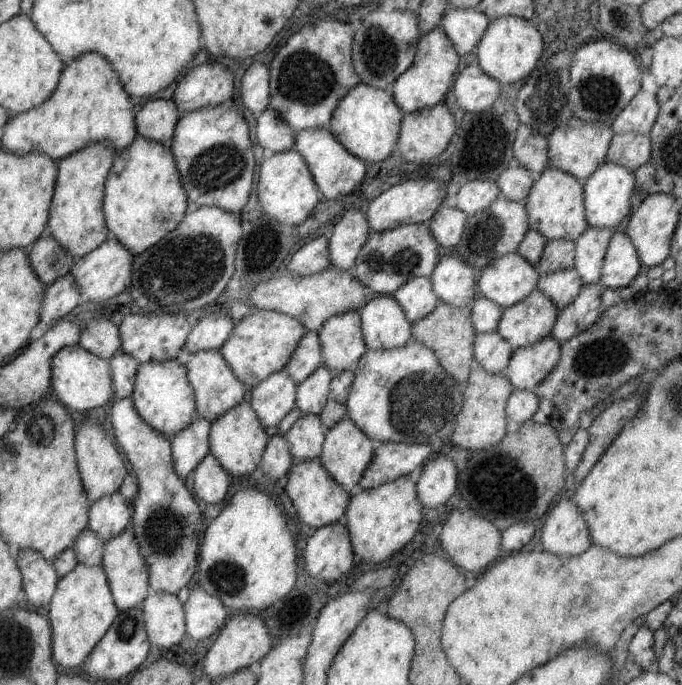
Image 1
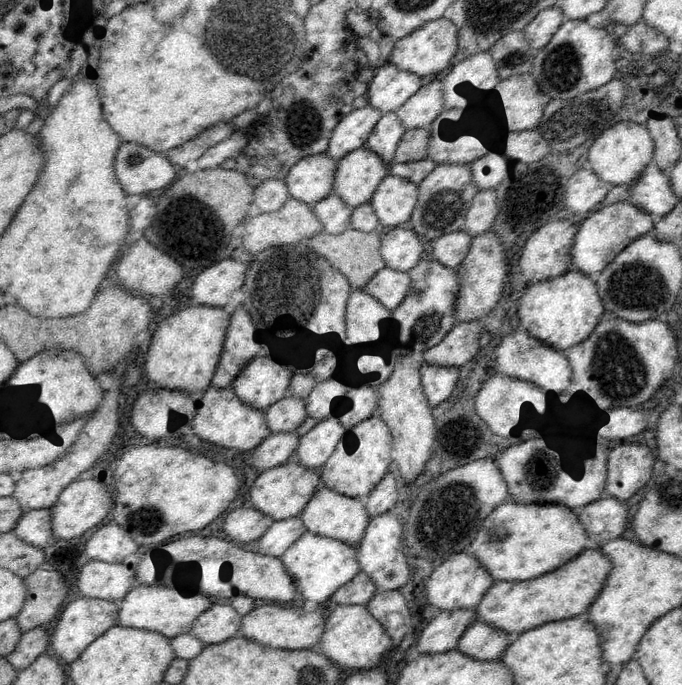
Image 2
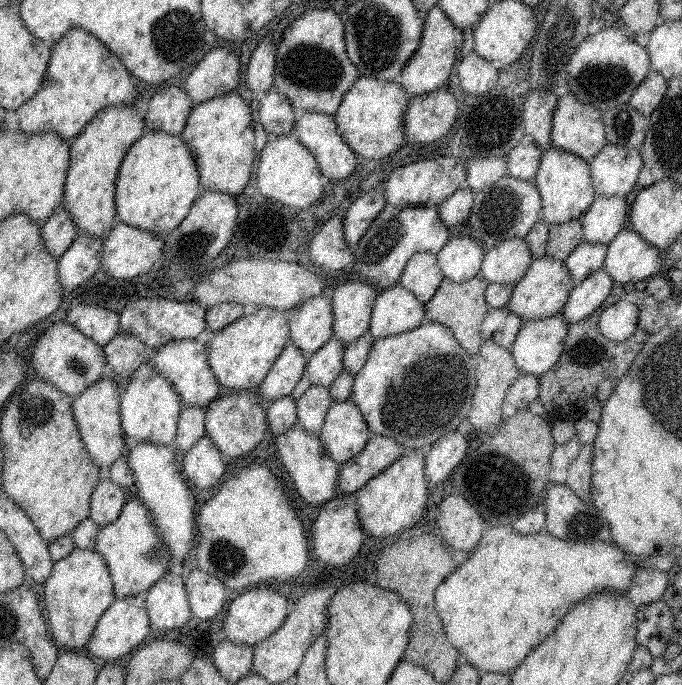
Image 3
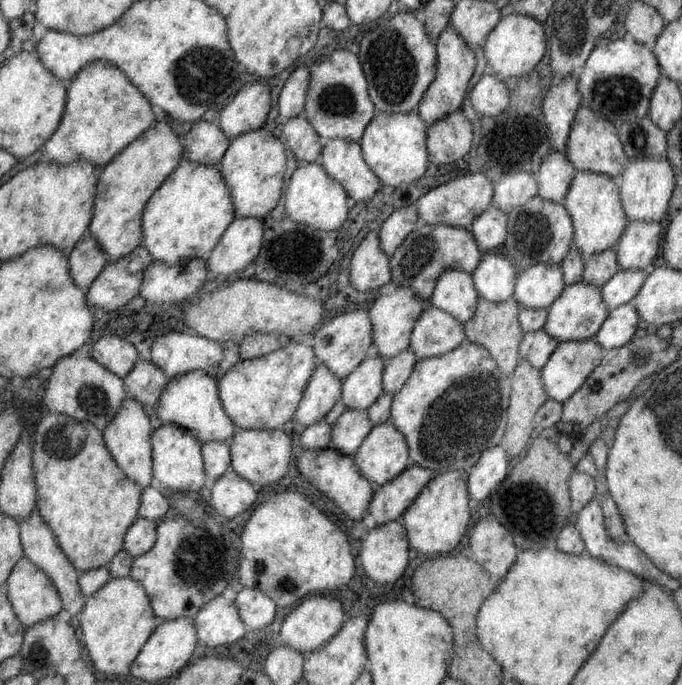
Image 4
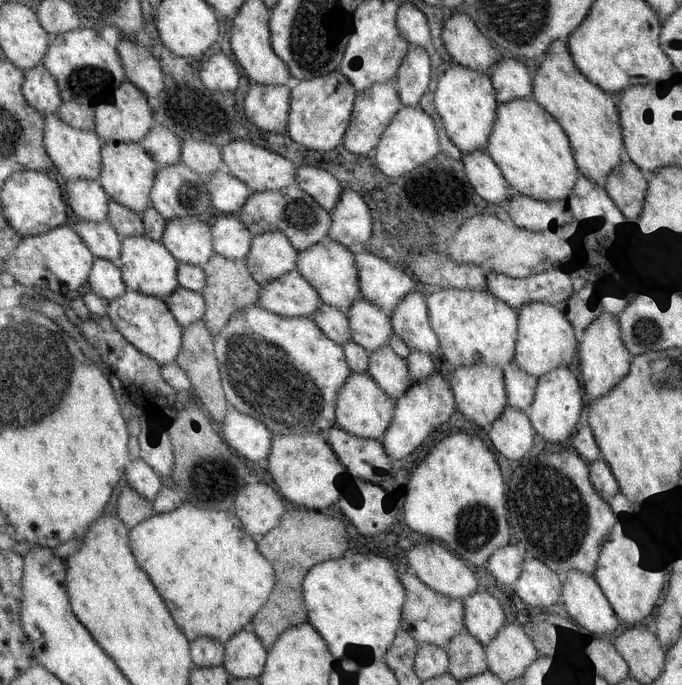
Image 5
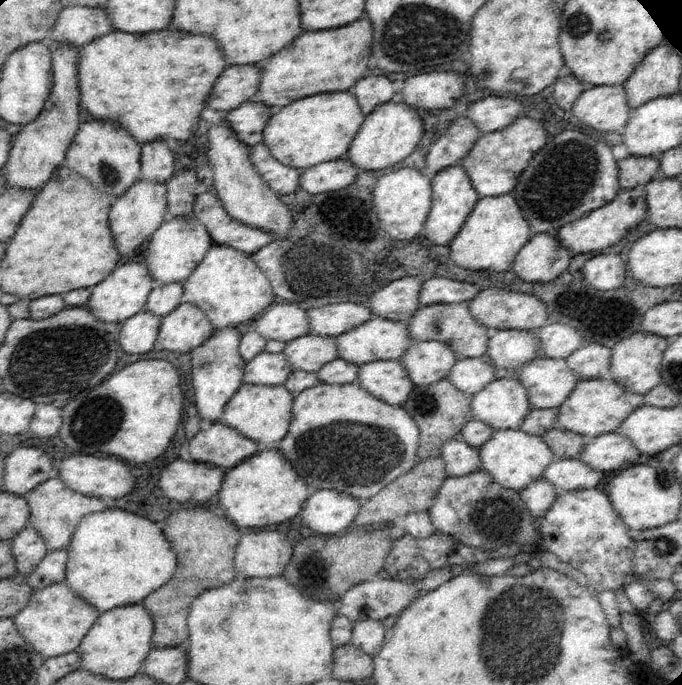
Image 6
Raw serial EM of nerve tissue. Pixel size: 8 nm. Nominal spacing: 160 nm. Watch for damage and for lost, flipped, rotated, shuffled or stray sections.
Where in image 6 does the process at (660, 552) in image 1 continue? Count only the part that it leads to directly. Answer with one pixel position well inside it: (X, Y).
(255, 637)

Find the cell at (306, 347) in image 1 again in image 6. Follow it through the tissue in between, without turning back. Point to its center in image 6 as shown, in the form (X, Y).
(331, 321)

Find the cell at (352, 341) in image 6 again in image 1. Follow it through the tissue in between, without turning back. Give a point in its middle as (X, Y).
(341, 338)

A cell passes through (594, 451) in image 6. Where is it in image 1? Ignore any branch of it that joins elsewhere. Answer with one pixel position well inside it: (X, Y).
(589, 249)

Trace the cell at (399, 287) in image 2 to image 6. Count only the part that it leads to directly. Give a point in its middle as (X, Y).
(426, 362)

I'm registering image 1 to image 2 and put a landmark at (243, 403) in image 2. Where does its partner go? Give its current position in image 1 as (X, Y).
(327, 464)

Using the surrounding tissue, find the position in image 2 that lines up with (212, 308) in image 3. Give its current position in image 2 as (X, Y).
(399, 496)

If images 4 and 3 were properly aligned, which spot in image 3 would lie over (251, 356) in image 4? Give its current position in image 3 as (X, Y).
(229, 316)

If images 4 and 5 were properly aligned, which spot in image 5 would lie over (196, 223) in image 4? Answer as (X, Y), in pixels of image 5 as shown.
(532, 167)

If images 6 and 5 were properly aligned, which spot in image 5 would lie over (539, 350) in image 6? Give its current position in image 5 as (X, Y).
(200, 166)

